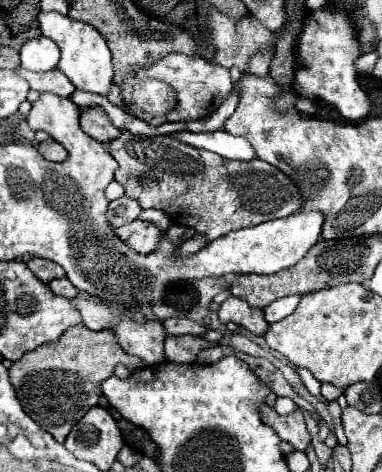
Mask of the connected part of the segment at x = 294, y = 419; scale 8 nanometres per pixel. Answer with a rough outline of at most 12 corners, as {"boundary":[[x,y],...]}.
{"boundary":[[261,407],[263,421],[283,441],[305,451],[311,443],[305,417],[299,409],[279,415]]}

